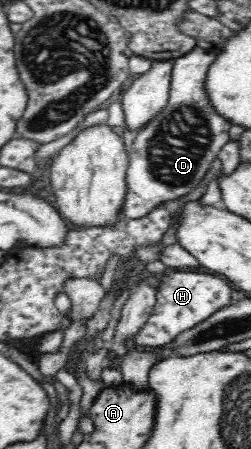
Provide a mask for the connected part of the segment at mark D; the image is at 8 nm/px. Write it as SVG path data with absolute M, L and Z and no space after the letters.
M195 47L185 56L173 61L169 100L159 114L147 122L140 131L137 131L137 136L133 141L126 170L127 192L120 216L130 219L141 218L148 215L153 209L161 207L165 201L171 202L191 192L201 182L221 148L229 142L228 132L231 123L215 111L214 106L209 103L209 95L205 89L207 70L215 58L217 58L217 54Z

